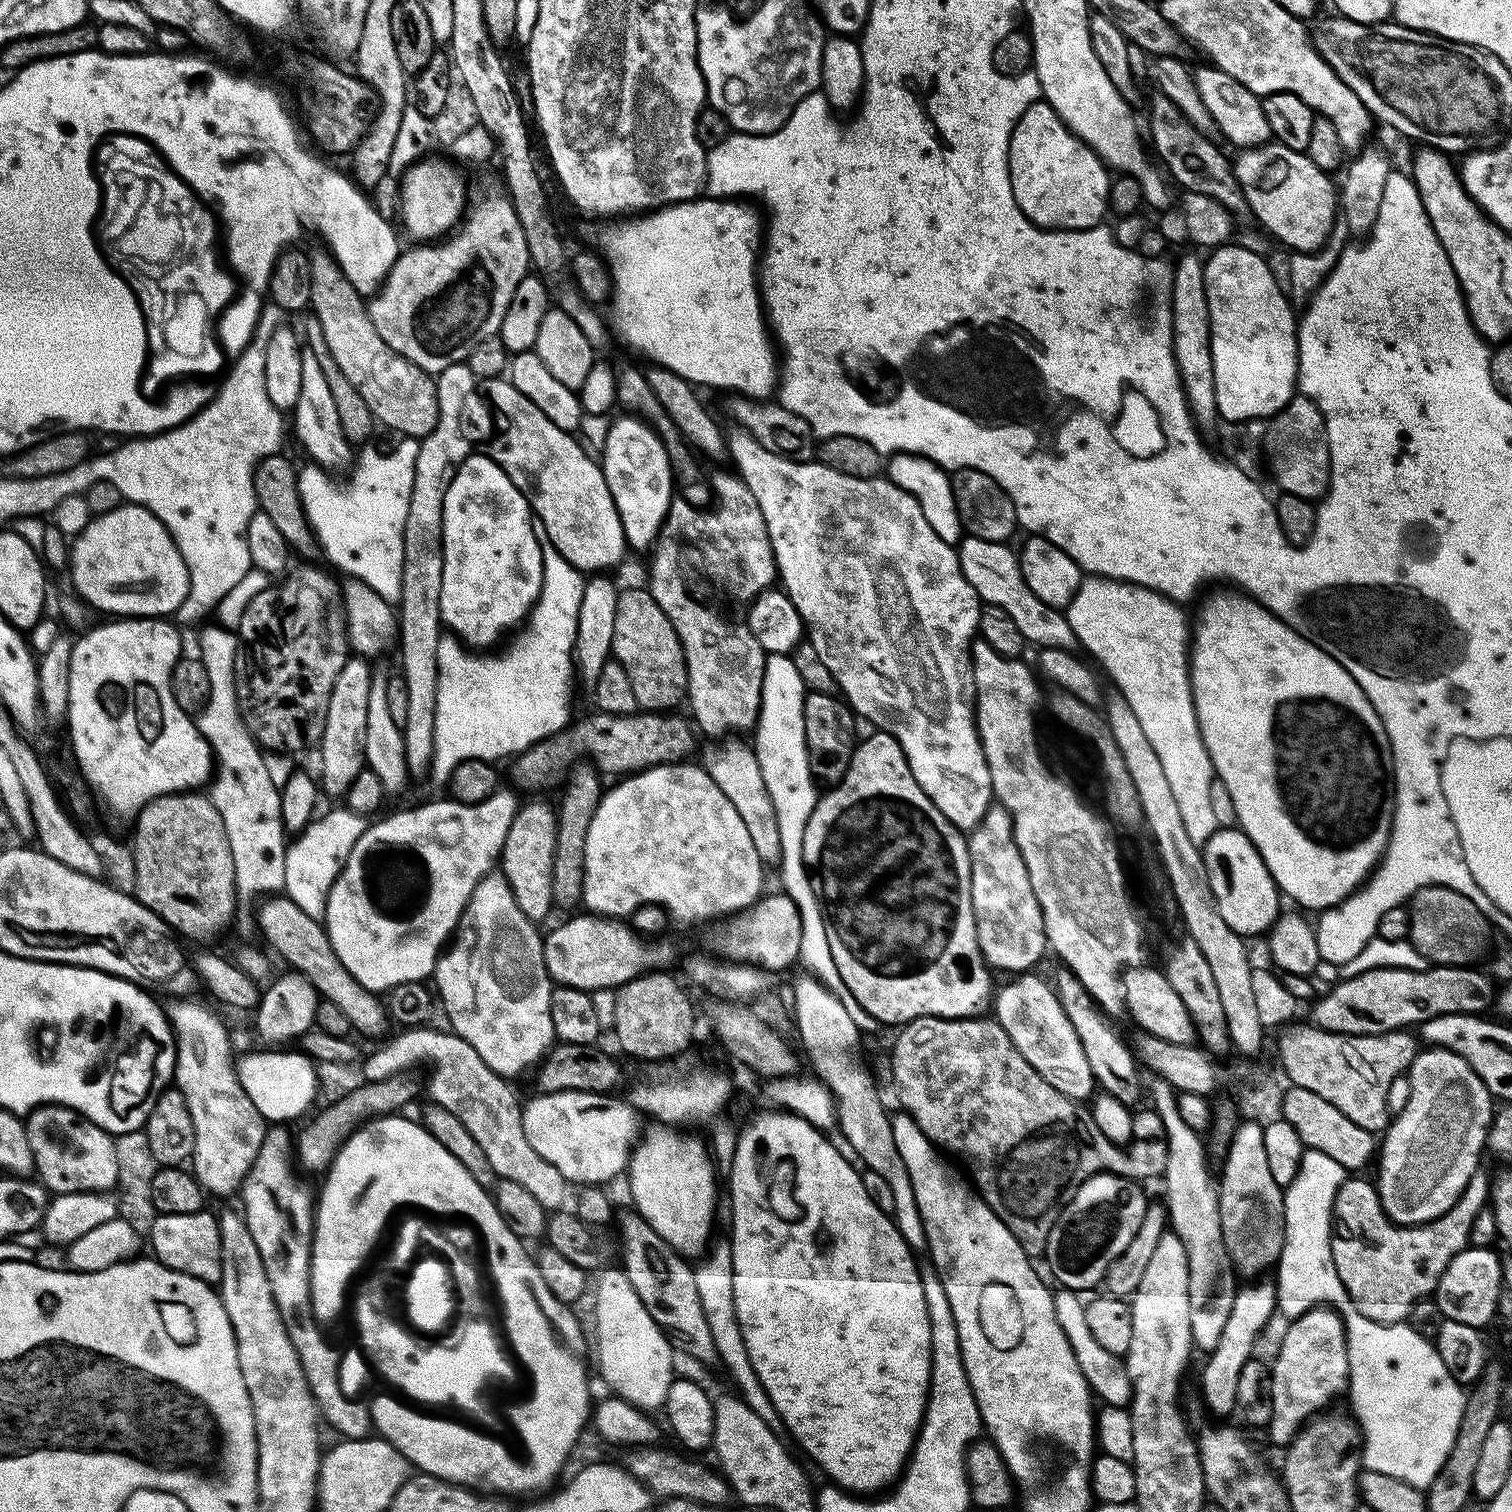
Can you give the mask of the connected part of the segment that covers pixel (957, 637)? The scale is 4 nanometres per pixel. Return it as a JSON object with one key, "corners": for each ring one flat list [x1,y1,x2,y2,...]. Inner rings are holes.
{"corners":[[733,427,731,431,726,436,726,450,736,462,740,479,746,482,750,494,754,494,762,510,762,518,766,518,766,530,770,534,774,550,779,583,804,619,807,631,816,635,811,637,810,643,814,650,818,650,818,658,826,662,826,670,834,674,834,682,838,682,843,699,857,717,865,716,870,723,876,724,872,726,879,731,889,732,899,742,918,786,922,786,934,806,938,806,938,810,946,814,955,828,977,828,994,800,986,754,982,750,980,731,976,729,976,678,972,669,972,646,980,632,982,601,960,565,959,551,953,545,942,542,938,534,934,534,934,526,926,522,926,514,922,514,919,502,909,492,899,488,893,480,854,478,850,474,838,474,838,470,830,470,830,466,819,462,803,464,778,458,778,454,770,454,770,450,761,446,744,428]]}

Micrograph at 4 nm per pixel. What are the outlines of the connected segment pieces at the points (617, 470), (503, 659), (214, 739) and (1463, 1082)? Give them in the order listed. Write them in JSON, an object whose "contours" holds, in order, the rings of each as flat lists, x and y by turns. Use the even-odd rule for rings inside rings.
{"contours":[[[624,414,621,420,616,418,611,421,602,455,604,477,610,486,610,494,620,515,629,549,651,549,659,537,674,499,672,463,668,460,659,434,651,423,645,422,639,415]],[[545,551,544,588,536,599,526,627,511,637,513,640,508,652,501,656,488,656,492,654,473,654,463,647,442,646,438,650,438,702,430,780,440,786,447,785,449,776,462,762,496,762,499,756,511,757,525,752,530,745,543,740,546,734,569,726,568,691,572,688,572,672,574,676,574,653,580,635,585,585,586,580,580,569,563,552]],[[213,627,201,630,198,652,210,678,208,703,198,713,198,727,204,741,211,746,218,765,210,784,210,795,222,814,226,834,230,838,237,889,241,893,276,894,286,882,288,853,280,809,281,789,271,784,264,761,265,753,249,732,241,705,240,708,236,705,236,651,239,648,241,651,241,641,233,629]],[[1425,1047,1423,1050,1417,1051,1416,1057,1412,1059,1410,1069,1411,1084,1409,1086,1409,1101,1403,1110,1395,1113,1394,1119,1389,1123,1386,1131,1382,1136,1382,1143,1378,1148,1378,1164,1380,1160,1380,1177,1375,1177,1374,1183,1376,1193,1380,1195,1380,1205,1382,1210,1394,1221,1395,1224,1429,1224,1430,1221,1438,1219,1442,1214,1446,1214,1454,1206,1454,1202,1460,1200,1462,1190,1466,1190,1466,1186,1470,1182,1472,1176,1477,1175,1480,1164,1480,1151,1485,1151,1488,1143,1488,1129,1492,1126,1492,1117,1494,1115,1494,1098,1488,1093,1488,1088,1480,1081,1478,1074,1474,1071,1466,1061,1458,1054,1454,1054,1445,1048]]]}

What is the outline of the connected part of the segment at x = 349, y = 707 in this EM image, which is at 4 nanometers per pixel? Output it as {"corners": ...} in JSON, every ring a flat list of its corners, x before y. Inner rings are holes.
{"corners":[[362,656,349,657,335,680,327,707,326,726,318,741,322,760,322,776,318,778,321,791,332,798,347,794,355,778,365,769,364,738,366,736,366,711,372,685,373,667]]}

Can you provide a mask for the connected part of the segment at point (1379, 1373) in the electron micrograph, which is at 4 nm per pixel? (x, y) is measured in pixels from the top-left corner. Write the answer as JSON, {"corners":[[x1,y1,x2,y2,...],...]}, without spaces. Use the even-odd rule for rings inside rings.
{"corners":[[1313,1148,1307,1149,1300,1163,1294,1182,1284,1189,1284,1249,1280,1262,1274,1269,1276,1285,1276,1306,1279,1315,1295,1318,1306,1314,1311,1308,1327,1306,1336,1311,1344,1320,1344,1333,1348,1343,1348,1391,1346,1400,1352,1403,1350,1409,1362,1437,1362,1464,1369,1472,1390,1474,1410,1486,1424,1490,1434,1482,1442,1462,1454,1446,1458,1434,1458,1422,1462,1422,1465,1389,1446,1370,1446,1362,1438,1354,1435,1343,1425,1333,1416,1332,1412,1325,1379,1324,1354,1306,1338,1270,1334,1270,1332,1257,1332,1207,1338,1190,1344,1184,1346,1170,1334,1158]]}

